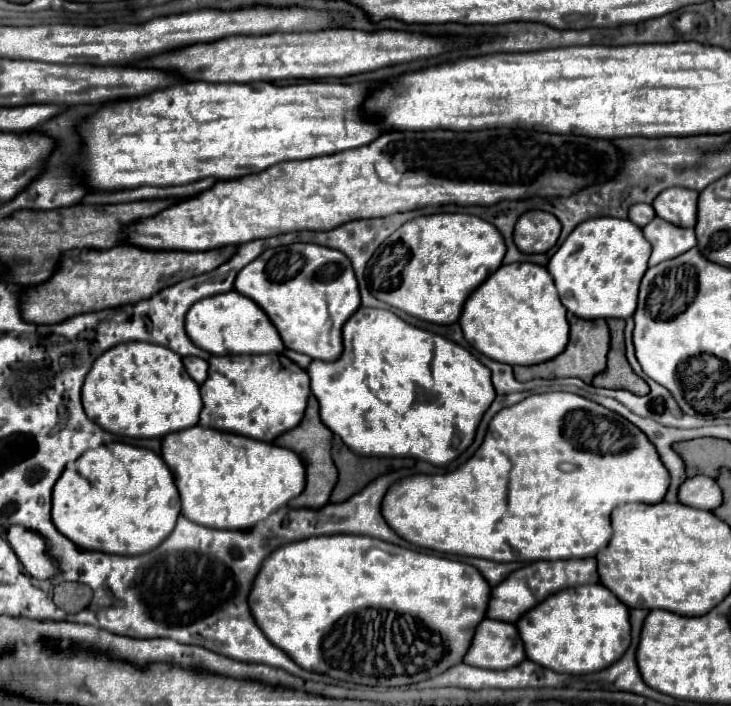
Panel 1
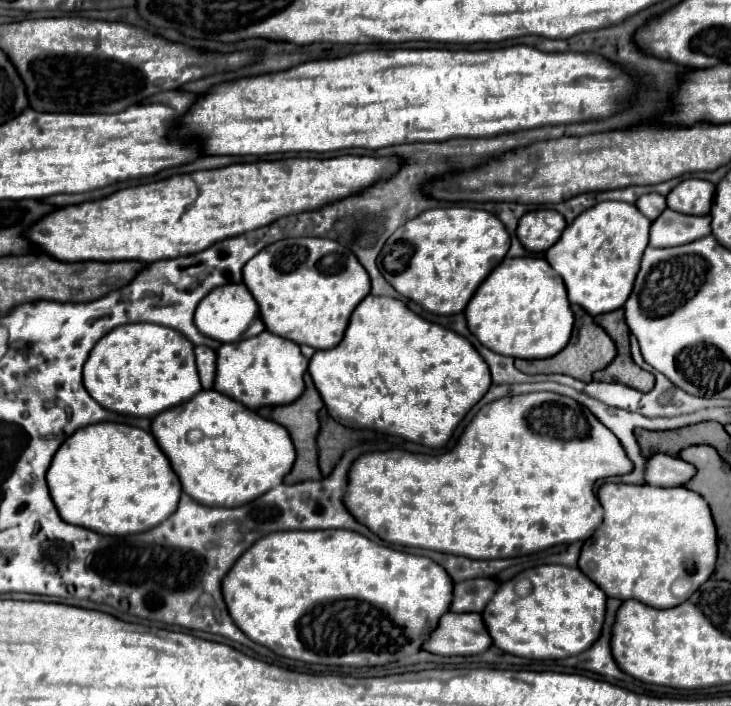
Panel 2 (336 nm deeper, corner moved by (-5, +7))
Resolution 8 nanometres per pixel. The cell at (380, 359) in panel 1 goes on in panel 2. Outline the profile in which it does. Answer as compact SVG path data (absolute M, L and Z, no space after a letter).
M368 295L360 301L340 345L316 351L310 359L308 371L326 403L328 413L338 423L352 429L374 429L430 449L442 449L450 441L460 421L492 385L488 365L466 337L422 319L398 299L376 295Z

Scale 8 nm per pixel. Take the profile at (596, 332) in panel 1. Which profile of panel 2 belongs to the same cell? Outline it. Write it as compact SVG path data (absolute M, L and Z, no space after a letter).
M572 305L572 311L574 311L574 317L578 319L578 327L570 339L570 343L554 357L550 359L534 359L534 361L526 361L526 359L516 359L516 367L524 373L530 373L530 375L536 375L536 373L564 373L564 375L570 375L574 379L580 379L580 381L592 381L592 373L594 371L600 371L604 367L608 367L608 363L612 363L612 359L616 357L616 345L614 341L606 335L604 329L600 329L594 319L582 309L582 307L576 307Z

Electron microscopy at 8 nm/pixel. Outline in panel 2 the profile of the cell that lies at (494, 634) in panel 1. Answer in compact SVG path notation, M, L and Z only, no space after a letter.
M446 613L424 649L436 655L480 655L492 647L482 615Z

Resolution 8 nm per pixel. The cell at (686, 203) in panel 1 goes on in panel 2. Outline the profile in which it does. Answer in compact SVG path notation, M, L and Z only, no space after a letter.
M684 179L668 195L666 203L672 211L690 215L708 215L714 199L714 183L704 179Z

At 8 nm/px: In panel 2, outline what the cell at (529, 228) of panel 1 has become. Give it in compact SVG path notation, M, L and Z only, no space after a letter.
M538 209L526 213L516 229L516 235L526 251L548 251L566 229L566 219L554 209Z

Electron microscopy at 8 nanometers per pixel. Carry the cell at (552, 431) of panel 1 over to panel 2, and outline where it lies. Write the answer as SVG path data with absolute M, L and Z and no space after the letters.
M526 393L526 395L512 395L512 397L502 397L498 401L492 401L484 405L472 423L464 429L460 435L456 447L448 453L442 455L422 455L422 453L408 453L402 449L392 449L392 451L374 451L374 453L364 453L352 463L350 477L348 477L348 487L344 493L344 503L348 511L352 511L354 519L364 523L372 533L376 533L382 541L394 543L394 545L406 545L406 547L420 547L420 549L432 549L440 553L452 553L452 555L462 555L470 559L504 559L504 557L520 557L520 555L530 555L544 551L554 545L570 545L576 541L586 541L590 539L602 521L602 507L600 501L596 499L594 493L594 483L598 479L608 479L616 475L628 475L632 471L632 461L628 455L624 455L624 447L620 447L620 441L588 407L582 403L574 401L572 397L564 397L558 393Z

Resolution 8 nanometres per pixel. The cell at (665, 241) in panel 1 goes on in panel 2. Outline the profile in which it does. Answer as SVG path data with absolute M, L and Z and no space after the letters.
M664 209L664 213L650 227L652 247L676 247L710 235L710 215L694 217Z

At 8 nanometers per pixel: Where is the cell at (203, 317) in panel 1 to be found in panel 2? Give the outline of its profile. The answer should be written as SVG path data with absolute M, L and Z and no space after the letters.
M230 283L230 285L222 285L212 289L196 307L194 313L194 323L198 327L198 331L206 337L212 337L220 343L232 343L232 341L240 341L240 339L250 339L260 335L266 327L264 321L260 319L256 301L252 299L250 291L244 287L244 283Z

